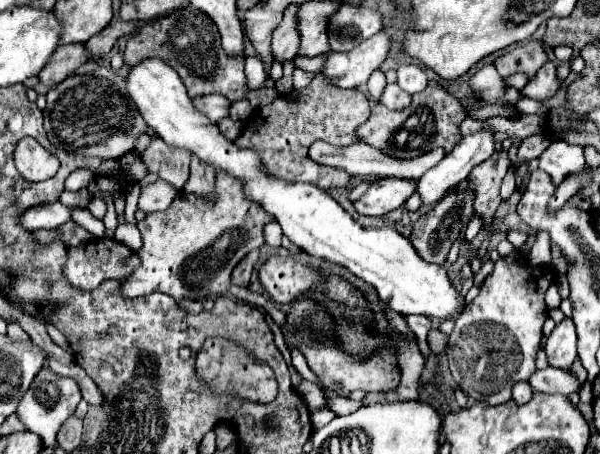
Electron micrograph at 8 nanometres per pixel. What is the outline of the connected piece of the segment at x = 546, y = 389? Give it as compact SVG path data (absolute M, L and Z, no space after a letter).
M546 368L546 370L536 370L532 374L530 388L534 394L578 394L580 392L580 382L572 376L572 372L556 370L556 368Z

